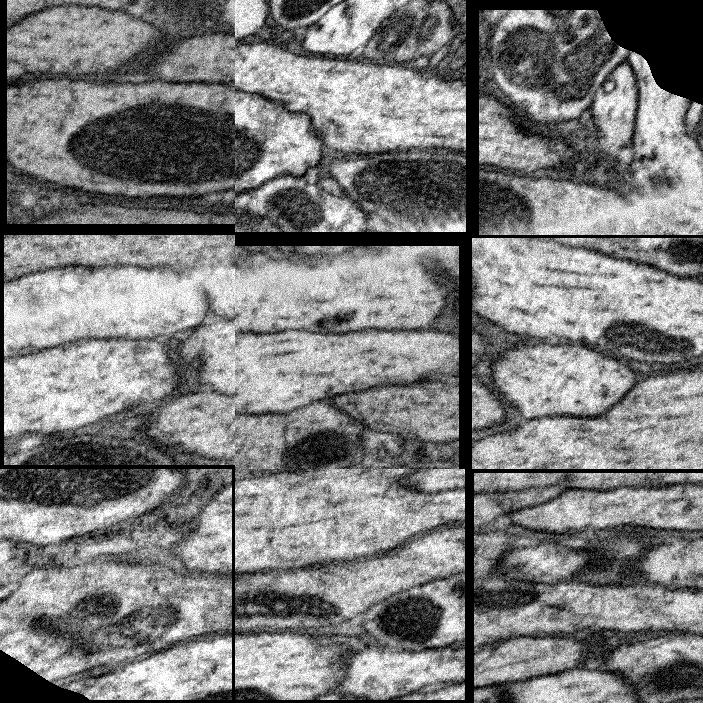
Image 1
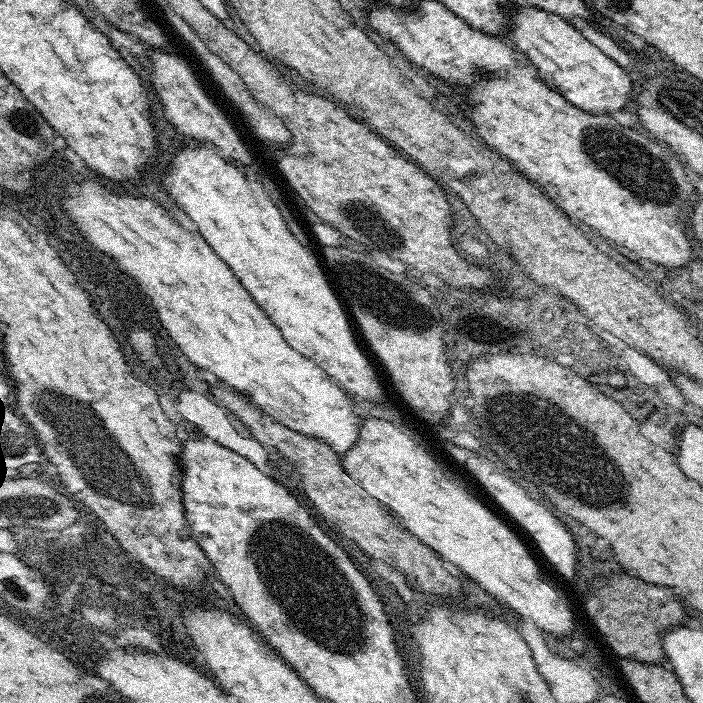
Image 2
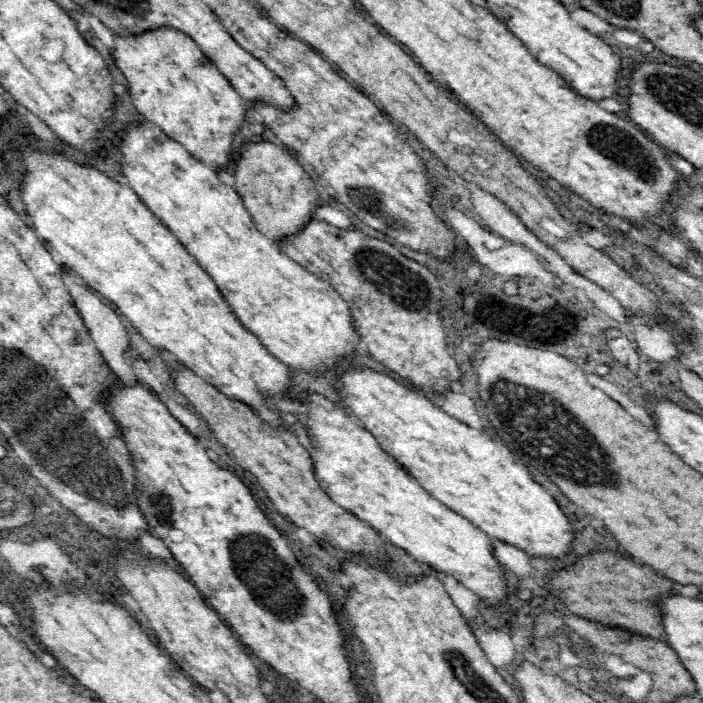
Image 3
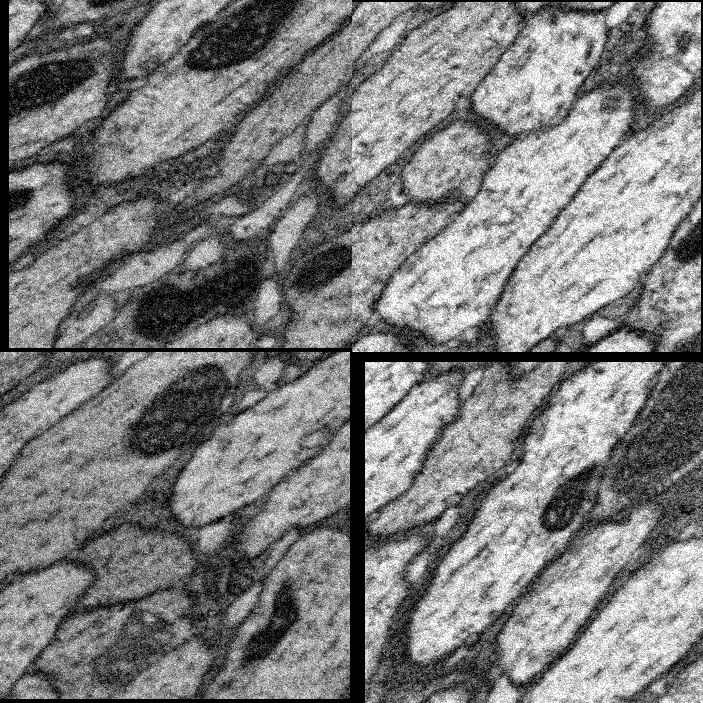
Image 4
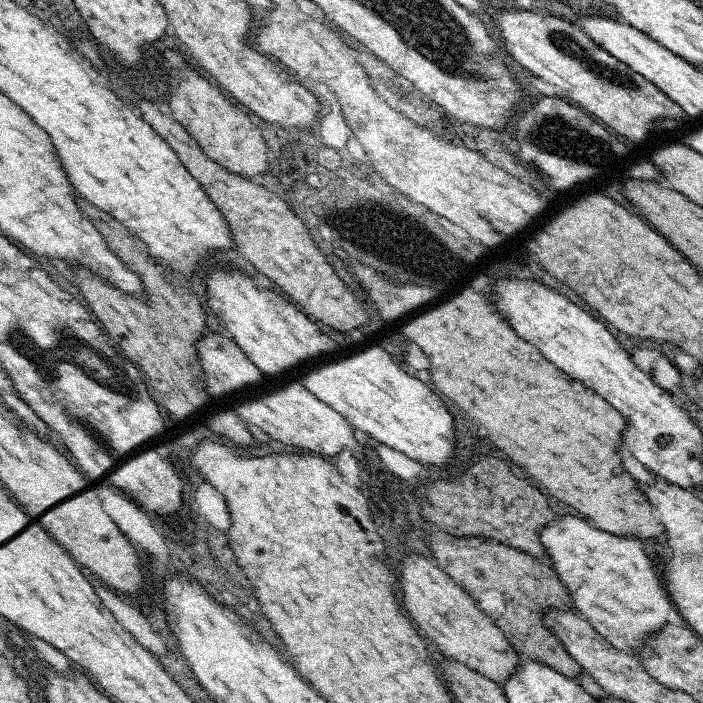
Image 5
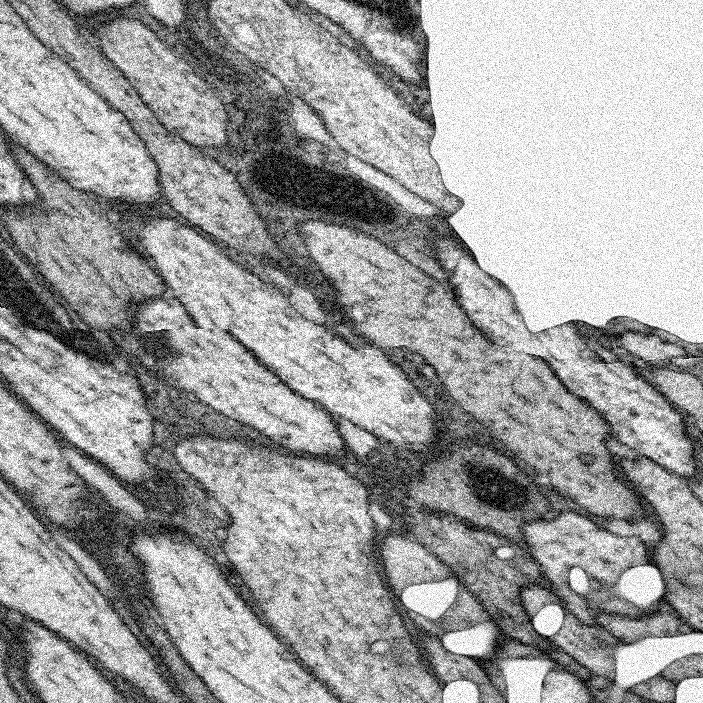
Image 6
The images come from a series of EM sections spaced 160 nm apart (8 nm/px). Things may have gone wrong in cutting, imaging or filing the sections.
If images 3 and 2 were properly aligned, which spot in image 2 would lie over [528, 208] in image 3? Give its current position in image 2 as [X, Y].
[506, 207]

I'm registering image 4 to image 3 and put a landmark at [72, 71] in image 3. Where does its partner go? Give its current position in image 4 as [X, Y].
[627, 73]

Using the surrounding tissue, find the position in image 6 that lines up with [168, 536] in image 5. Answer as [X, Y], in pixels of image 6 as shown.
[191, 552]

